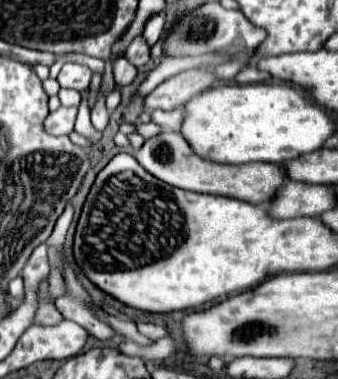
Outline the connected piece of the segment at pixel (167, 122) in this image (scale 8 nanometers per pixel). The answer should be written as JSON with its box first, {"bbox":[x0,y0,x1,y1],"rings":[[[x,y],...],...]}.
{"bbox":[153,106,183,130],"rings":[[[183,106],[171,110],[169,114],[153,114],[153,122],[163,126],[163,130],[179,130],[181,128],[181,122],[183,122]]]}

